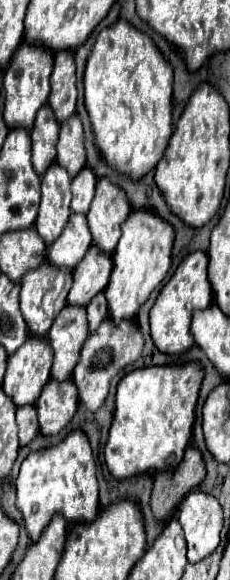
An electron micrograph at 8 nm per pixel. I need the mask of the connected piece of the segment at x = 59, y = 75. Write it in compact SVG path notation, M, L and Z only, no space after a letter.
M63 50L55 54L55 68L51 74L49 106L57 122L65 122L75 112L77 88L75 88L75 60L73 52Z

